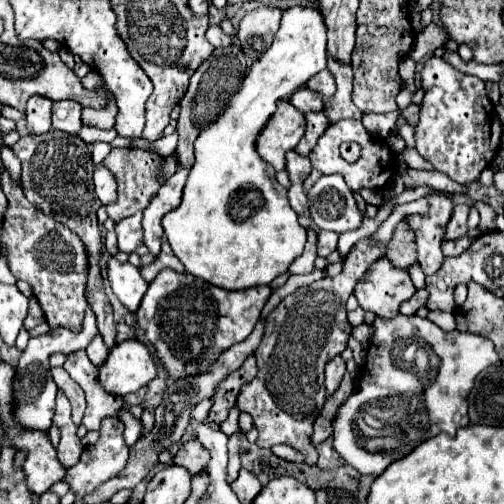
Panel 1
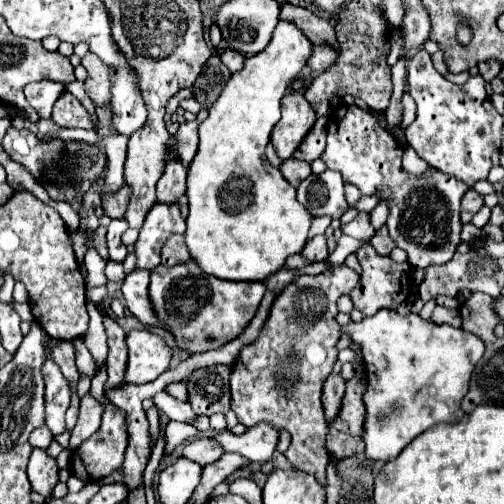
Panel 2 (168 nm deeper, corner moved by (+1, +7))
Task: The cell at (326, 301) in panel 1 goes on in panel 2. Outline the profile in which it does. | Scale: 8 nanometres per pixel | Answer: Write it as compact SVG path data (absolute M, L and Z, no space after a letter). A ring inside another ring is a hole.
M344 265L332 267L316 277L294 277L272 303L260 335L240 349L230 373L232 411L238 421L246 427L268 421L278 429L288 429L292 433L292 443L284 453L286 459L296 469L316 475L322 485L324 469L328 465L328 425L324 425L320 395L338 357L336 343L340 339L340 325L334 321L334 315L338 313L336 301L340 295L348 295L358 279L360 277Z

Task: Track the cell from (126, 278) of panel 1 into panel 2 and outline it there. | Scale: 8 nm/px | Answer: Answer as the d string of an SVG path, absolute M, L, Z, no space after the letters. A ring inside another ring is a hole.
M134 269L122 283L122 293L126 299L126 307L130 309L132 315L138 317L142 325L148 327L160 327L166 329L166 325L158 319L150 297L148 297L148 285L150 285L150 271Z

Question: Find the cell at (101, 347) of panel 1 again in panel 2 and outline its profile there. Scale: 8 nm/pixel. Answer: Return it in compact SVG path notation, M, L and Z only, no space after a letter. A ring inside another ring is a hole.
M100 369L94 379L92 379L92 389L90 395L96 397L96 401L100 401L100 405L104 407L102 413L102 425L100 429L88 439L84 441L74 453L72 453L72 473L76 477L80 477L82 481L98 481L100 477L110 475L112 471L120 469L120 465L124 463L124 453L126 453L126 445L128 445L128 427L126 427L126 417L124 411L116 409L108 397L104 397L104 381L106 381L106 369Z

